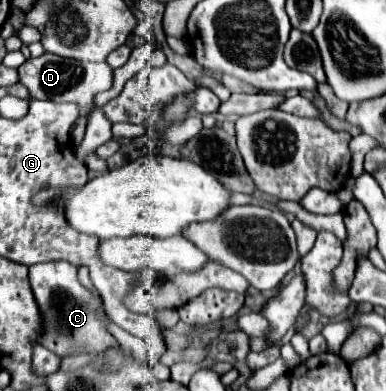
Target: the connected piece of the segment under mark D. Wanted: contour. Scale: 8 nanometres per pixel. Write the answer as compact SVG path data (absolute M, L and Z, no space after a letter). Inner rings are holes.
M43 53L37 59L27 59L19 69L19 83L29 89L33 99L49 99L55 103L75 103L79 105L81 115L89 115L95 107L93 99L97 93L107 91L113 85L113 69L103 63L77 63L71 59L63 59L51 53Z

